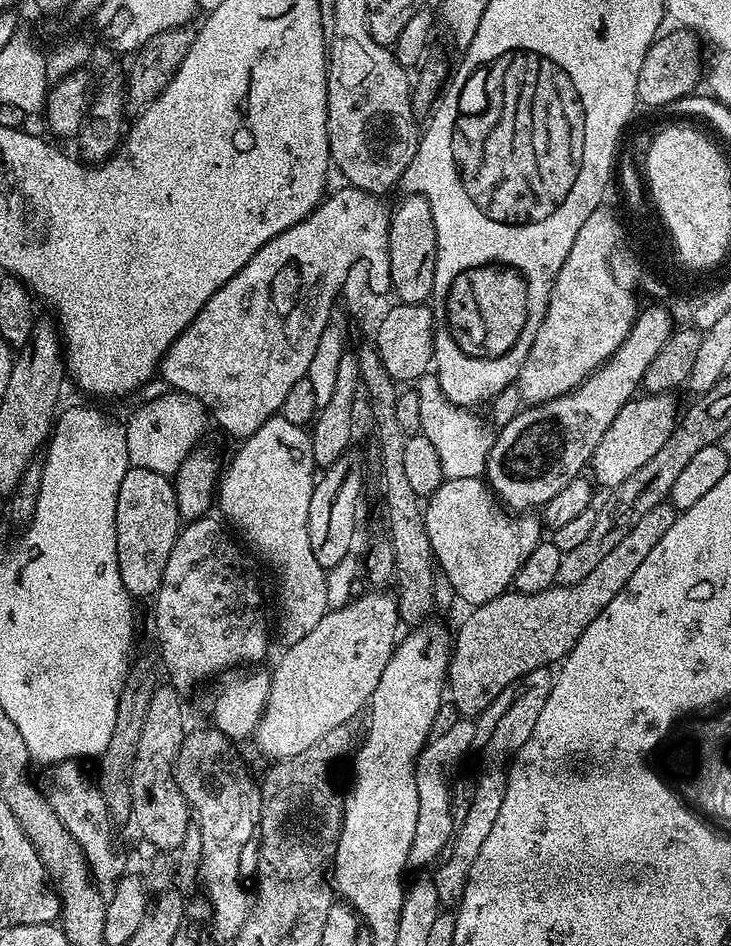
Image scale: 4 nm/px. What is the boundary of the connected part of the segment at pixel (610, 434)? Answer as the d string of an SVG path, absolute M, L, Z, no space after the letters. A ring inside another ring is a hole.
M640 394L618 410L618 418L610 422L610 430L602 434L602 442L598 442L598 450L592 455L590 476L599 487L601 484L605 490L617 488L638 470L638 466L650 462L650 458L662 450L666 438L670 438L678 423L676 398L672 394Z

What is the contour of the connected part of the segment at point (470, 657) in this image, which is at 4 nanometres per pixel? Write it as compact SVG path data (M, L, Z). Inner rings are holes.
M671 503L654 506L654 510L638 518L634 530L630 530L630 534L626 534L626 538L622 538L582 582L553 586L534 594L509 590L490 602L475 605L469 611L472 613L461 622L460 629L455 629L452 661L448 664L446 692L460 711L457 713L464 718L479 717L490 702L494 702L506 686L522 678L522 674L563 661L578 638L582 638L586 626L610 606L614 594L630 582L634 570L638 570L650 550L662 542L666 530L674 526L677 515Z

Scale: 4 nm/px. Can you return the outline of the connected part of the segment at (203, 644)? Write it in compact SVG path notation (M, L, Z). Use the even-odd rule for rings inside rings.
M205 514L181 527L174 550L170 550L170 558L166 558L166 570L154 597L156 636L161 640L160 648L164 651L164 664L172 679L169 680L171 687L177 690L192 688L202 683L207 676L219 677L241 666L259 665L256 663L268 652L268 620L264 617L260 588L255 578L248 573L243 554L228 537L229 529L213 516Z

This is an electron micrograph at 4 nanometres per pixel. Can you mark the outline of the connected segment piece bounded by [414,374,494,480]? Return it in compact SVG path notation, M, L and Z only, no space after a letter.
M435 375L421 376L415 381L414 390L418 394L418 406L422 409L419 433L425 435L437 451L443 475L449 480L483 477L484 467L492 449L493 429L480 428L480 420L475 416L475 411L451 404L446 394L442 394L442 386L436 381Z

